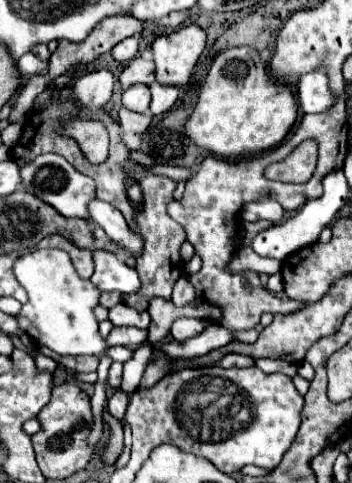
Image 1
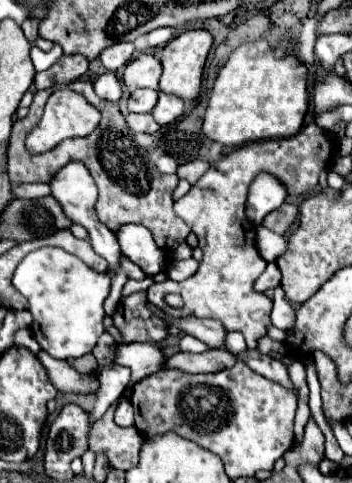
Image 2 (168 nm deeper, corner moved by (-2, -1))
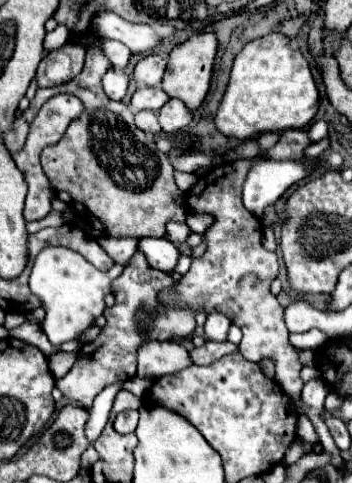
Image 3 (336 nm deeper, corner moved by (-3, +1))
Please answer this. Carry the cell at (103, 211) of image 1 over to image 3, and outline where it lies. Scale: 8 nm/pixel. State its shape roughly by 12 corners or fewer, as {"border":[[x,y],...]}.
{"border":[[139,238],[147,264],[173,272],[177,248],[165,238]]}

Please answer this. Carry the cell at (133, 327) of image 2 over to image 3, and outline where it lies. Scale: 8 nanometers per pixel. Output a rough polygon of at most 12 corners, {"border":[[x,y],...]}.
{"border":[[135,252],[113,282],[107,324],[55,382],[87,410],[135,376],[145,340],[187,338],[191,310],[165,308],[173,280]]}

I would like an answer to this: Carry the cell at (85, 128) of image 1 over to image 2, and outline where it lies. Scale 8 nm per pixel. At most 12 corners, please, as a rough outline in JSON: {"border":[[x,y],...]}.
{"border":[[56,90],[26,136],[28,154],[88,136],[100,112],[82,94]]}

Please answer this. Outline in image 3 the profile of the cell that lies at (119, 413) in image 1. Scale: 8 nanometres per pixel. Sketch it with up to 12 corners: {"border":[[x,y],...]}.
{"border":[[125,410],[115,418],[115,430],[129,434],[139,422],[137,410]]}

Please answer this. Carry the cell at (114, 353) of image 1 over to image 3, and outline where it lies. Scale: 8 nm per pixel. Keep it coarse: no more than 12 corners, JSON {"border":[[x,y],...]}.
{"border":[[207,340],[189,352],[193,364],[207,366],[237,352],[231,342]]}

